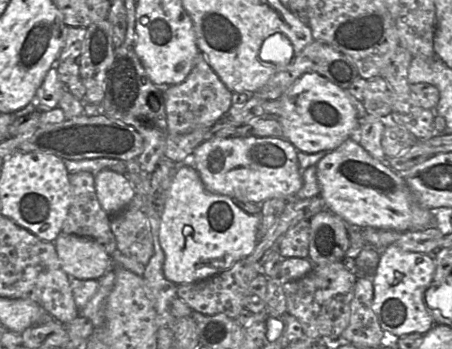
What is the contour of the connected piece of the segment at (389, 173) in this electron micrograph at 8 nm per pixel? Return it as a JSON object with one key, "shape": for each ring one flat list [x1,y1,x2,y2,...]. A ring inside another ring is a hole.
{"shape":[[352,138,329,151,316,166,320,196,326,209,347,225,389,229,399,232,425,230,435,226,434,212,423,208,402,175,373,158]]}

